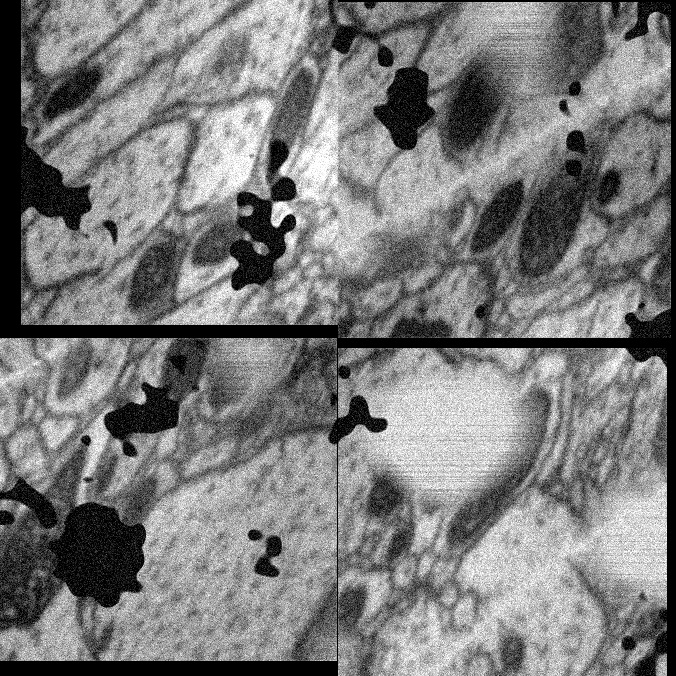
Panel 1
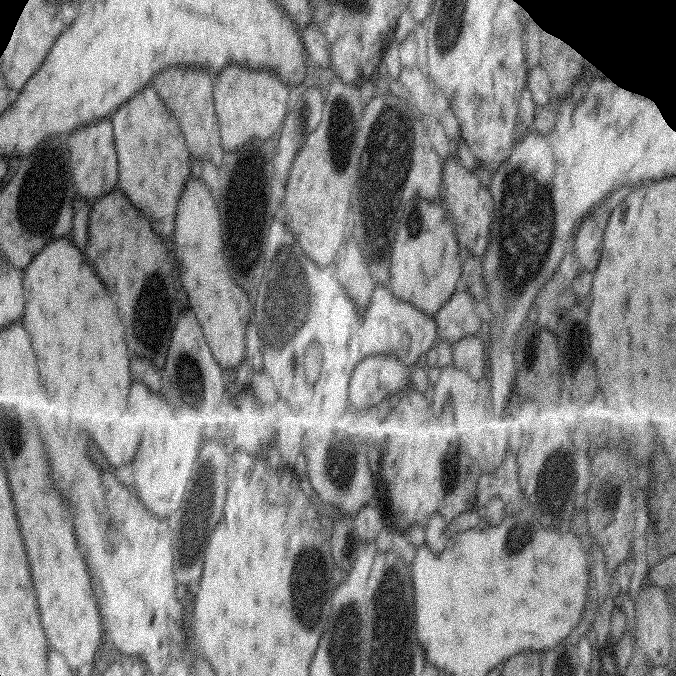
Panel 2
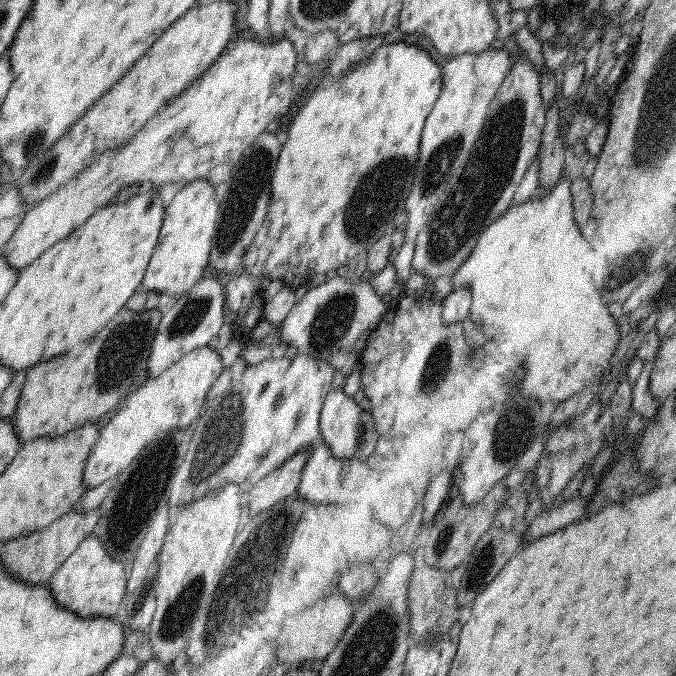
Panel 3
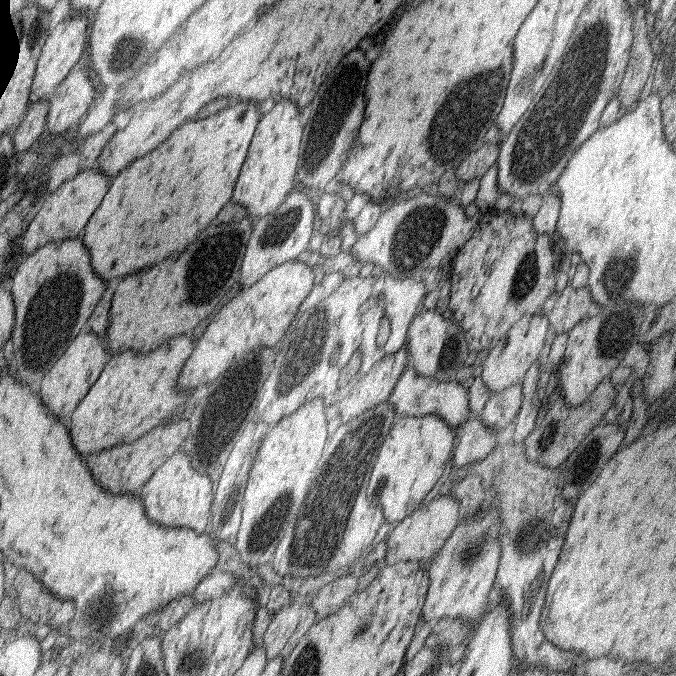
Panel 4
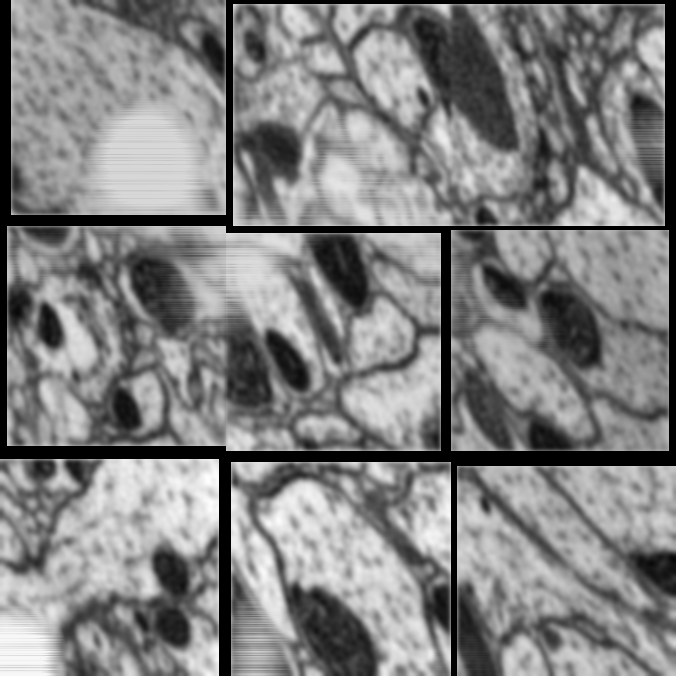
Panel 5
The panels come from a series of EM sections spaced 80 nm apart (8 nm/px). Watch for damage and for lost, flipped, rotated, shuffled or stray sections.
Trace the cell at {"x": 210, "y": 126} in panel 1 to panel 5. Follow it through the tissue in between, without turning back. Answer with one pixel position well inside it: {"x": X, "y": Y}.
{"x": 520, "y": 243}

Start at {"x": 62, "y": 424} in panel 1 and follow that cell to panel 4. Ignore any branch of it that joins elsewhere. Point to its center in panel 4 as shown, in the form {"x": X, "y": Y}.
{"x": 499, "y": 409}

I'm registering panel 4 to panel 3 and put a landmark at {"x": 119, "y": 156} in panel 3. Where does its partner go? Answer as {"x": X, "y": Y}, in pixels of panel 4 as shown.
{"x": 212, "y": 64}

